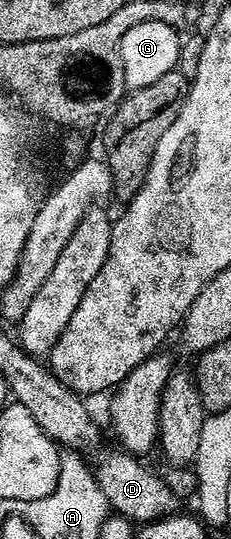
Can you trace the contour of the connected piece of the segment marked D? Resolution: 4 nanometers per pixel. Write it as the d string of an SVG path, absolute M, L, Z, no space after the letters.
M120 447L109 448L97 456L95 475L100 489L107 498L110 509L118 516L126 516L134 522L153 521L178 511L179 497L169 489L168 483L161 480L145 464L140 464L134 453L122 450Z

